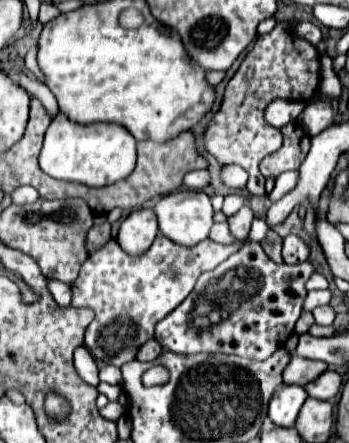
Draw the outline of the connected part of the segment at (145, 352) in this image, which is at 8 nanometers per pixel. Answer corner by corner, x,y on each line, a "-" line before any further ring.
150,339
148,343
144,343
144,347
140,347
136,359
138,361
154,361
160,353
162,353
162,347
154,339

